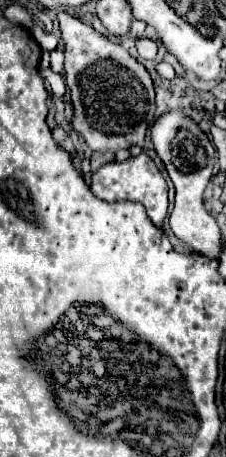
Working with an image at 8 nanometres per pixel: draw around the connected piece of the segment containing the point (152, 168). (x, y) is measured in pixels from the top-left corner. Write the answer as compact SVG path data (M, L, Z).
M145 153L137 155L137 157L129 157L125 161L111 161L101 165L95 173L93 173L93 183L91 183L91 191L101 197L103 201L139 201L145 205L149 219L161 227L163 219L167 217L167 183L163 179L163 175L159 173L157 165L153 163L153 159Z

